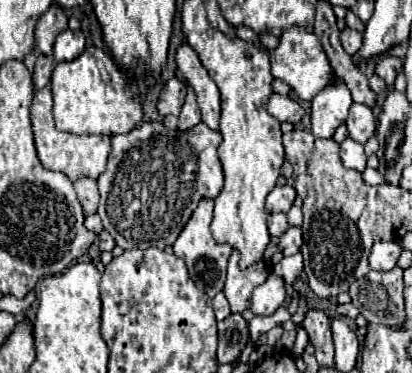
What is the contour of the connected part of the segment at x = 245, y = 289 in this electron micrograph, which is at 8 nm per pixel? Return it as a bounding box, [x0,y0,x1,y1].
[222,250,270,312]

